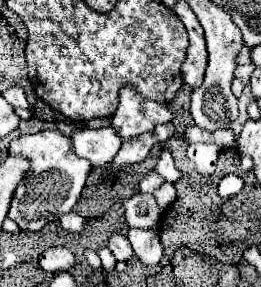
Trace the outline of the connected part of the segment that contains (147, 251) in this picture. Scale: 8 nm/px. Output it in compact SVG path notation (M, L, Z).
M130 229L128 239L134 249L136 259L140 259L144 265L156 265L162 259L162 245L154 231Z

